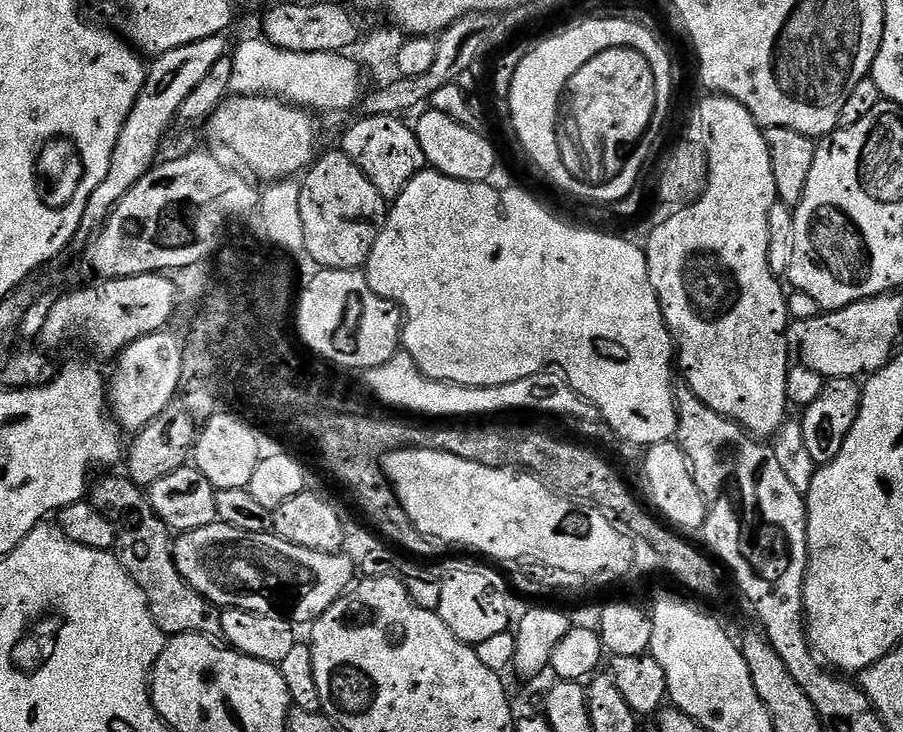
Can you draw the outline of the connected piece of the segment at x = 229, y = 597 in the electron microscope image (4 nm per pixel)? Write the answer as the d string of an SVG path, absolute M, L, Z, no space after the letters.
M219 522L202 526L198 530L179 533L175 537L172 553L182 578L186 578L186 582L190 582L190 586L194 586L198 594L202 594L217 608L241 608L247 612L254 612L257 616L275 614L283 616L296 626L311 625L313 620L326 614L326 610L330 610L330 606L338 602L340 595L352 587L352 575L356 572L351 558L344 556L345 554L306 550L302 546L286 542L276 535L275 531L246 534L246 530L238 530L234 526Z

